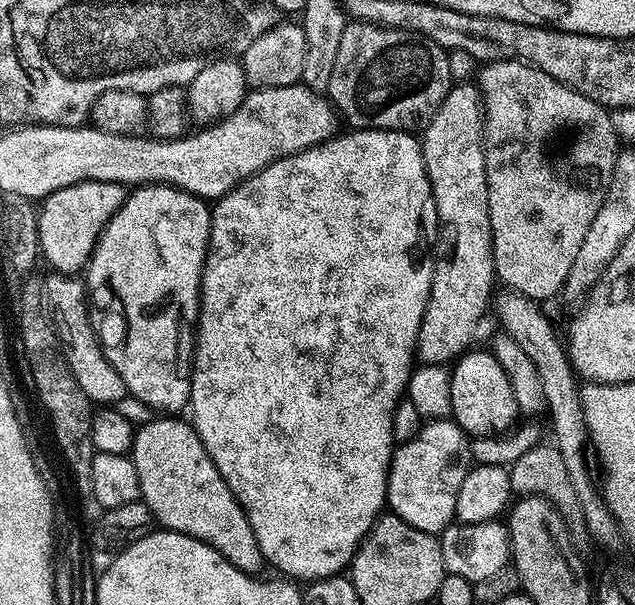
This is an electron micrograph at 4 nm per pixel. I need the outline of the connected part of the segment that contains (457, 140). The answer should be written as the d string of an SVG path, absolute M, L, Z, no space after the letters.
M453 83L452 88L446 94L446 98L442 102L442 106L434 114L434 118L422 132L422 147L424 150L424 165L426 166L426 174L428 175L428 184L432 188L430 197L431 203L436 204L436 216L440 219L440 241L436 244L436 256L434 267L432 270L432 289L430 290L430 298L428 305L424 311L422 318L422 326L418 330L418 342L416 343L417 357L424 364L447 365L449 362L455 361L457 358L469 351L472 339L476 336L476 327L480 324L480 319L484 316L484 311L489 311L490 301L494 296L494 287L492 288L492 280L494 284L494 265L492 262L492 227L490 226L490 214L488 213L488 183L486 182L486 165L484 164L484 114L482 111L482 101L480 99L480 89L475 83Z

